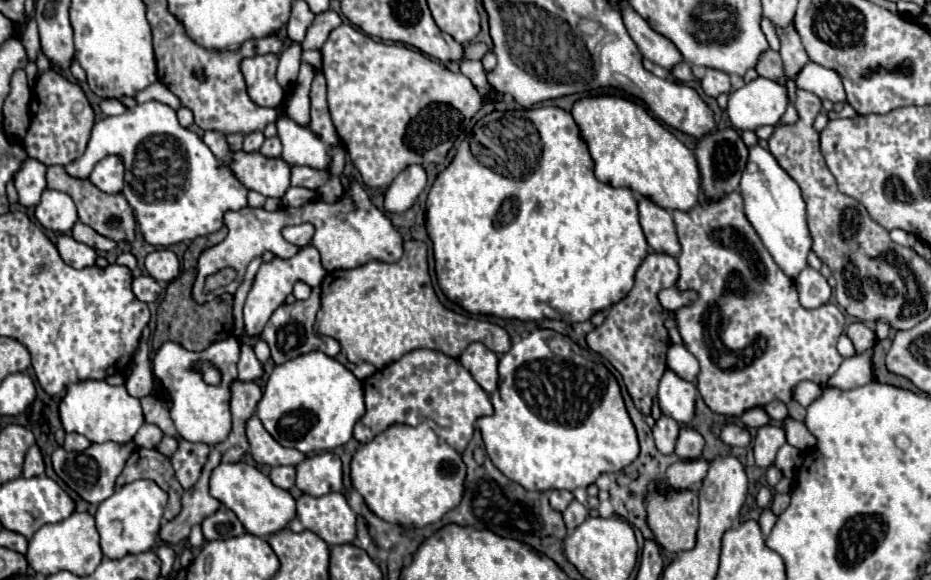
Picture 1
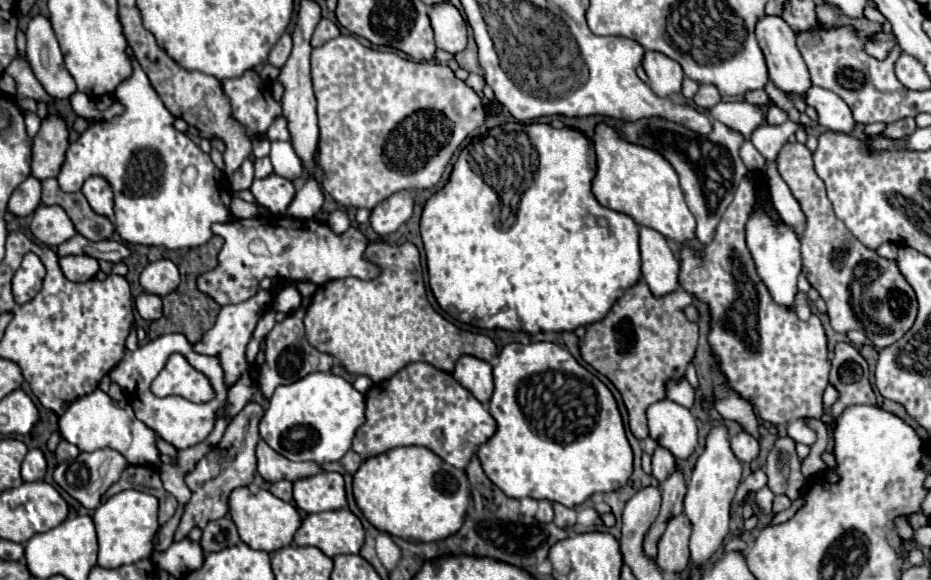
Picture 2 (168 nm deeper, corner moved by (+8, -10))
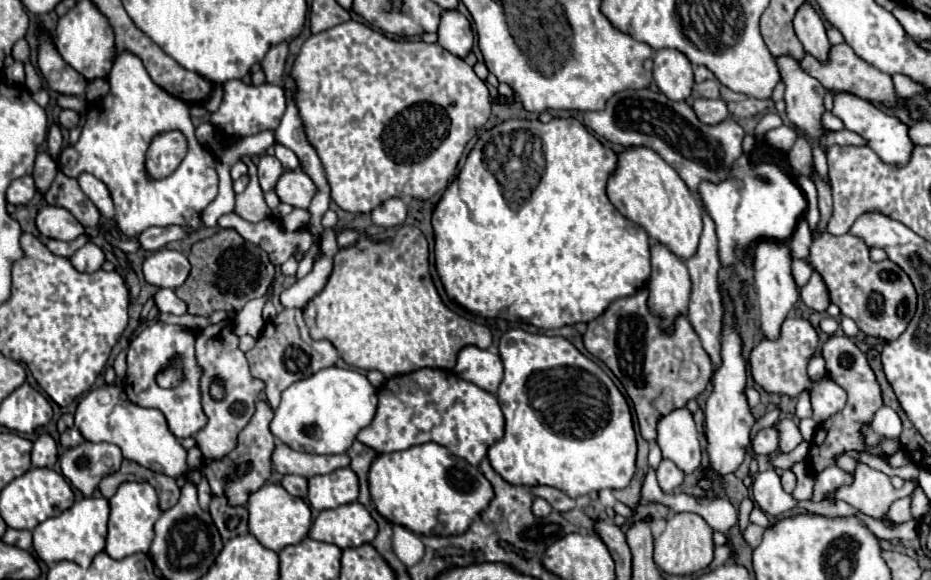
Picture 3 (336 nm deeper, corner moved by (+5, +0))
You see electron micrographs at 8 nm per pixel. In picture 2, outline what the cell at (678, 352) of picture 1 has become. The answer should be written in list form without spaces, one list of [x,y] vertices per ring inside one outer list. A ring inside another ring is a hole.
[[[680,380],[680,382],[670,382],[668,384],[668,398],[684,408],[692,408],[694,404],[694,390],[688,384],[688,380]]]

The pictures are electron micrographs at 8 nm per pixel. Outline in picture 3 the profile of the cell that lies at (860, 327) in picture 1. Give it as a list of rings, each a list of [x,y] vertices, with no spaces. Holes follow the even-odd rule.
[[[831,336],[823,344],[823,356],[827,360],[827,376],[847,392],[847,404],[845,404],[843,410],[839,410],[837,414],[827,418],[823,424],[819,424],[819,428],[815,432],[815,438],[811,442],[809,458],[807,458],[809,470],[813,474],[821,472],[825,466],[833,464],[835,454],[843,454],[847,450],[867,450],[871,454],[881,454],[883,458],[889,458],[891,454],[895,454],[901,448],[901,444],[897,440],[895,442],[883,442],[883,446],[871,450],[871,448],[863,446],[863,440],[861,440],[861,434],[859,434],[859,426],[863,422],[869,422],[871,414],[879,406],[883,406],[881,390],[879,390],[879,384],[875,380],[875,374],[873,374],[869,362],[867,362],[867,356],[847,336]]]

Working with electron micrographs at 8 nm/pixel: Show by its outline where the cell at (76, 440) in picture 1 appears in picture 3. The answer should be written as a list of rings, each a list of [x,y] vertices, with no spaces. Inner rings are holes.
[[[75,428],[65,430],[65,432],[61,434],[61,438],[59,438],[59,444],[61,444],[63,448],[75,448],[75,446],[81,444],[81,442],[83,442],[83,436],[81,436]]]

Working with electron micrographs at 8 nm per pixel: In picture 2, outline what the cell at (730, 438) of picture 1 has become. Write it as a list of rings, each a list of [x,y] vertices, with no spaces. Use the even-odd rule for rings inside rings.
[[[740,432],[738,436],[732,436],[730,440],[734,454],[738,456],[740,462],[752,462],[760,454],[760,444],[756,438],[752,438],[748,432]]]

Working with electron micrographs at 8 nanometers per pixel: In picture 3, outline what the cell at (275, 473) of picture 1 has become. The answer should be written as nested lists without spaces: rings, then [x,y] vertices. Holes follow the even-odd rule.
[[[287,474],[287,476],[283,476],[281,486],[289,494],[293,494],[293,496],[299,496],[299,498],[307,496],[307,480],[303,476],[291,476],[291,474]]]

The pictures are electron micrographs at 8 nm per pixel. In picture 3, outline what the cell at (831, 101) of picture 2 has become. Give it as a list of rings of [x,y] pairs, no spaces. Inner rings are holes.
[[[835,92],[833,94],[833,110],[831,110],[843,124],[847,130],[853,130],[857,134],[861,134],[869,146],[879,154],[879,158],[887,164],[897,164],[897,166],[903,166],[907,164],[909,156],[911,156],[911,150],[913,150],[913,144],[909,140],[909,134],[907,134],[907,126],[893,118],[893,116],[887,116],[885,112],[881,112],[879,108],[875,108],[871,102],[855,96],[855,94],[849,94],[849,92]]]

